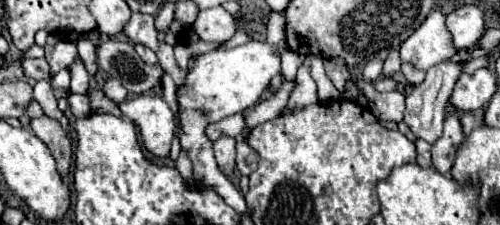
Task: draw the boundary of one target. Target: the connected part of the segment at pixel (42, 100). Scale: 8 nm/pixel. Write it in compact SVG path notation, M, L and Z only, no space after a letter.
M38 81L36 83L36 87L34 87L34 101L38 101L40 107L44 109L44 113L48 117L60 121L60 125L64 127L64 131L70 133L70 121L68 121L68 117L56 105L56 97L54 97L54 91L50 87L50 81Z

